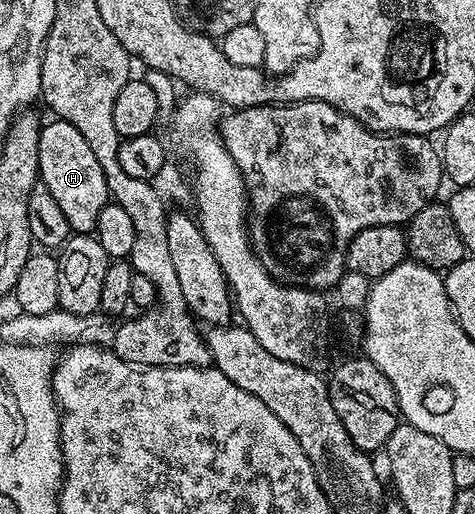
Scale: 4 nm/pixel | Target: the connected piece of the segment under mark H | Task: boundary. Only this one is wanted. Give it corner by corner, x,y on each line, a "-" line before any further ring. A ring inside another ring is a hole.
52,118
39,129
39,178
53,193
57,205
69,220
72,232
91,233
97,225
97,216
109,202
109,192
101,161
89,149
85,137
73,129
71,123

